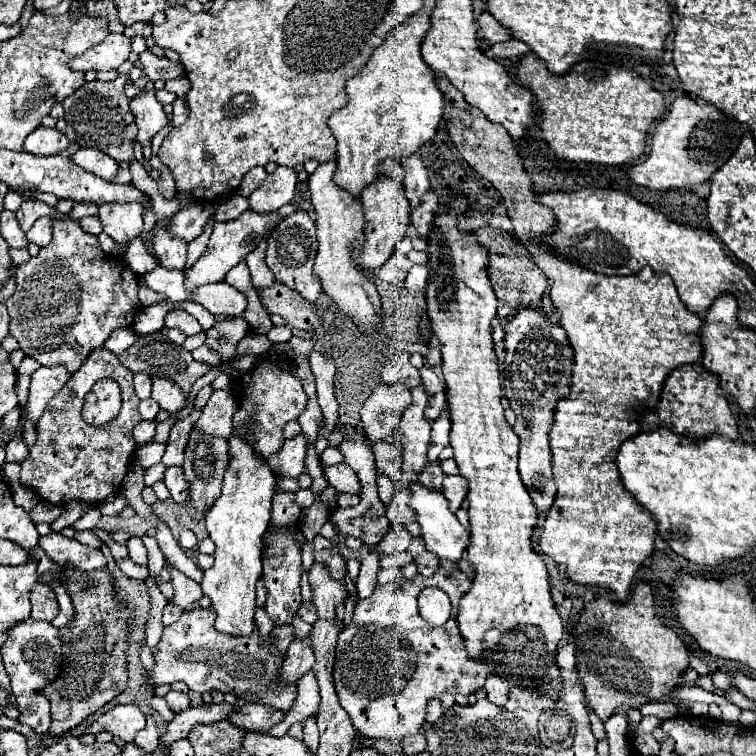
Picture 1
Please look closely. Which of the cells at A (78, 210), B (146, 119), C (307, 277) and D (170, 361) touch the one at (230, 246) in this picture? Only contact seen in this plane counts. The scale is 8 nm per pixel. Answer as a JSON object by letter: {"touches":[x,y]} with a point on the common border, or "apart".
{"A":"apart","B":"apart","C":{"touches":[273,227]},"D":"apart"}

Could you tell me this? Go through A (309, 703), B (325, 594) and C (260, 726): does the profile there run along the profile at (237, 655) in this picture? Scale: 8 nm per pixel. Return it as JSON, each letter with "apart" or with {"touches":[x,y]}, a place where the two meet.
{"A":{"touches":[293,700]},"B":"apart","C":{"touches":[271,706]}}

